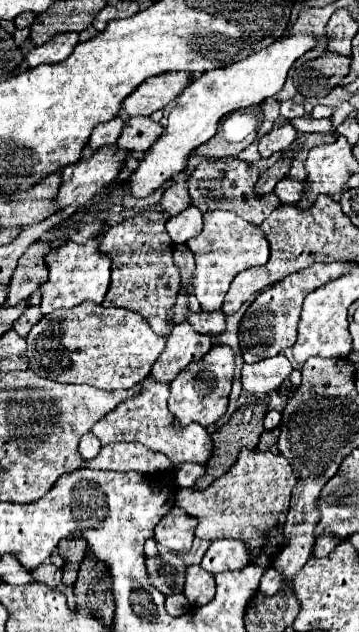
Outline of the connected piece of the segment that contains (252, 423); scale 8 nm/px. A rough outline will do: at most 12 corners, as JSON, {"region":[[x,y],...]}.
{"region":[[246,401],[212,435],[214,455],[194,489],[206,489],[258,445],[264,401]]}

